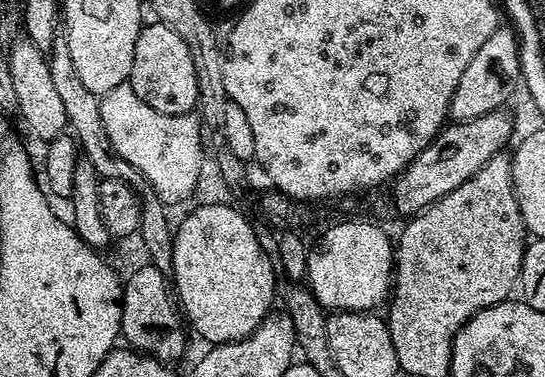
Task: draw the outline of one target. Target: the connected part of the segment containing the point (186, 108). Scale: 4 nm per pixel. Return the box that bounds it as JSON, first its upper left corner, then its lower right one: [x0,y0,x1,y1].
[127,20,198,114]

